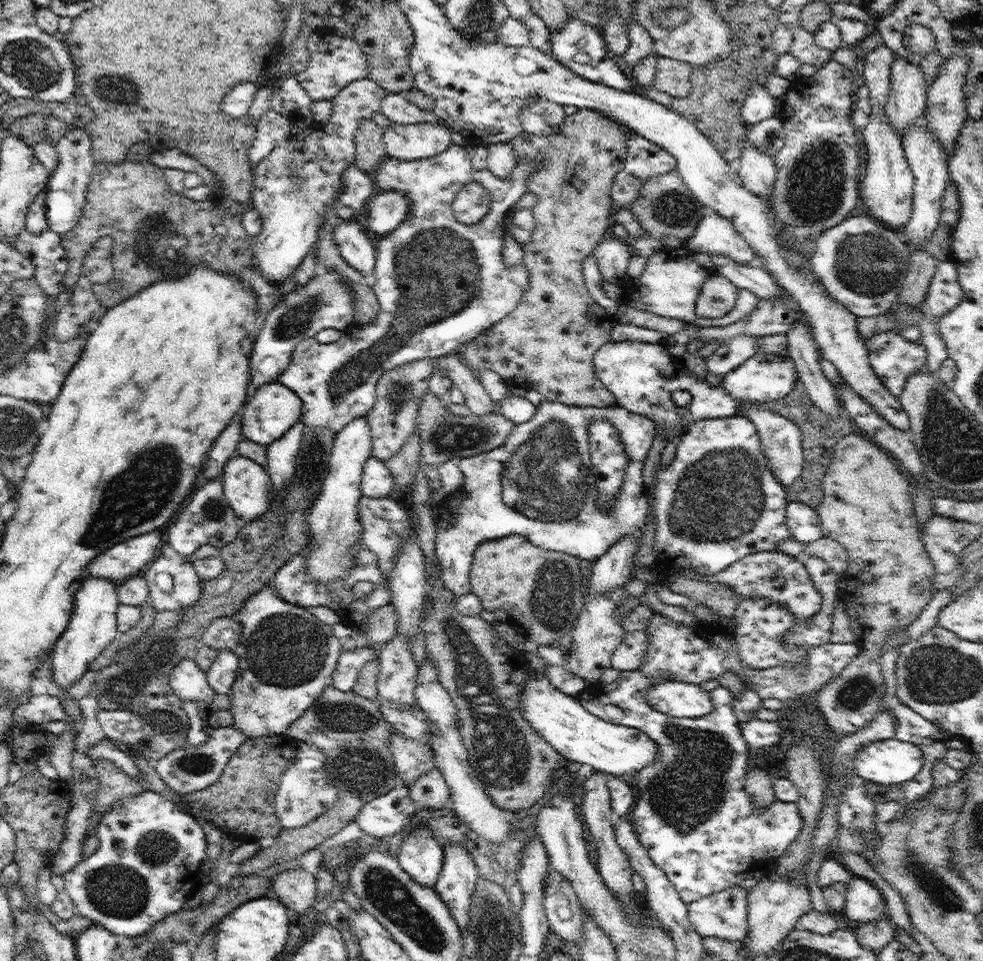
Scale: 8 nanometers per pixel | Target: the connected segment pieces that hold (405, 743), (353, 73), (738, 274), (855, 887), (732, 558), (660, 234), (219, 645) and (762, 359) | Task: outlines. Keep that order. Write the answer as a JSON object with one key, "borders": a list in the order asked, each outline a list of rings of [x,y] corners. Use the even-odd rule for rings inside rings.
{"borders":[[[[394,728],[390,730],[390,751],[394,759],[394,772],[406,787],[410,787],[422,774],[435,768],[434,754],[426,742],[416,742]]],[[[316,32],[310,35],[307,47],[309,50],[308,64],[302,72],[295,76],[313,101],[330,100],[350,82],[369,75],[366,53],[353,38],[342,38],[336,33],[323,35]]],[[[711,256],[718,275],[729,278],[738,290],[744,289],[752,292],[759,300],[772,300],[780,298],[780,288],[762,267],[744,266],[726,256]]],[[[853,874],[853,879],[847,884],[845,907],[841,913],[843,921],[853,925],[866,924],[887,914],[886,900],[876,885]]],[[[744,414],[728,418],[703,418],[689,424],[687,430],[682,433],[681,439],[677,442],[674,460],[666,466],[661,466],[661,463],[658,465],[653,492],[656,495],[653,508],[656,512],[655,550],[658,555],[657,562],[666,559],[672,560],[673,566],[678,572],[680,572],[679,568],[688,567],[701,575],[715,575],[749,554],[764,550],[776,551],[777,544],[791,538],[791,532],[786,522],[786,508],[789,504],[786,488],[771,471],[768,459],[763,453],[761,438],[758,436],[755,424]]],[[[677,169],[666,174],[651,176],[642,188],[636,200],[633,200],[628,208],[633,212],[640,227],[650,235],[650,237],[661,240],[664,238],[678,238],[684,242],[696,231],[698,223],[702,220],[703,203],[690,192],[684,184]]],[[[234,617],[215,618],[203,632],[201,643],[219,651],[234,651],[240,642],[241,632],[241,624]]],[[[757,353],[734,371],[724,375],[721,385],[739,402],[745,402],[746,399],[768,402],[784,398],[789,392],[792,392],[796,379],[796,368],[789,356],[778,356],[778,354],[761,355]]]]}

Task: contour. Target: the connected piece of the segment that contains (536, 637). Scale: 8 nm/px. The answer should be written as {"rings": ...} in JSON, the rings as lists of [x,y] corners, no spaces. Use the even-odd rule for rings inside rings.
{"rings":[[[521,534],[484,541],[473,554],[469,572],[471,591],[481,600],[484,610],[516,628],[528,640],[529,645],[550,646],[560,640],[571,639],[570,634],[587,599],[579,561],[566,553],[544,550]]]}

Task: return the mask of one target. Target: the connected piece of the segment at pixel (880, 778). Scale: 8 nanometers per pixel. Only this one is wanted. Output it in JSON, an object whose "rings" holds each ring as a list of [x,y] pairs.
{"rings":[[[895,738],[864,745],[852,760],[856,774],[873,786],[906,783],[920,773],[923,762],[918,746]]]}

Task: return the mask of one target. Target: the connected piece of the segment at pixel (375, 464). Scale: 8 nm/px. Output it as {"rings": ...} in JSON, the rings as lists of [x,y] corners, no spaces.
{"rings":[[[370,457],[363,466],[361,491],[364,496],[384,499],[384,496],[395,496],[395,480],[384,461]]]}

